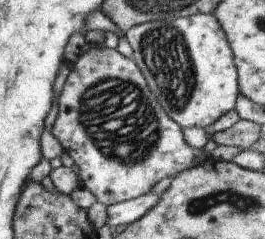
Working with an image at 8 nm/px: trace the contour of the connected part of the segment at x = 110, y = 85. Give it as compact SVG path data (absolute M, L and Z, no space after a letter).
M86 44L68 68L63 90L57 98L59 108L51 126L51 134L71 158L72 164L77 166L80 185L89 190L101 204L109 206L147 194L161 178L180 173L191 162L201 162L205 155L210 158L204 150L191 149L185 144L181 129L163 112L155 95L147 90L141 71L130 57L101 44L96 47Z

